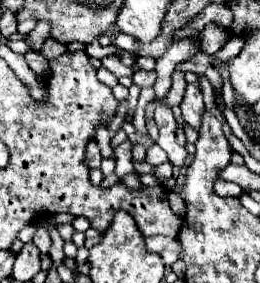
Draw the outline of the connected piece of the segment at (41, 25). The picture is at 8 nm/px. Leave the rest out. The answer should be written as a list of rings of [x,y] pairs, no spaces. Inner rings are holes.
[[[38,21],[38,25],[34,27],[34,31],[30,31],[28,41],[32,43],[34,51],[40,51],[42,43],[50,37],[50,23],[48,21]]]

